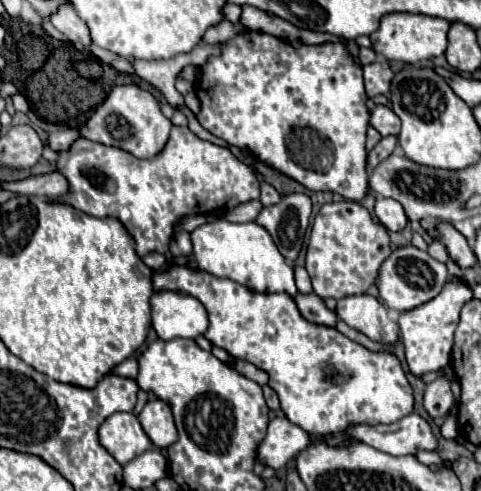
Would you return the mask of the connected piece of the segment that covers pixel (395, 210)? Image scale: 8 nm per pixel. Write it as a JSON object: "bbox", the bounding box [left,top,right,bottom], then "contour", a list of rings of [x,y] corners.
{"bbox":[375,199,407,231],"contour":[[[377,199],[375,201],[375,215],[389,231],[401,231],[407,223],[407,215],[395,199]]]}

